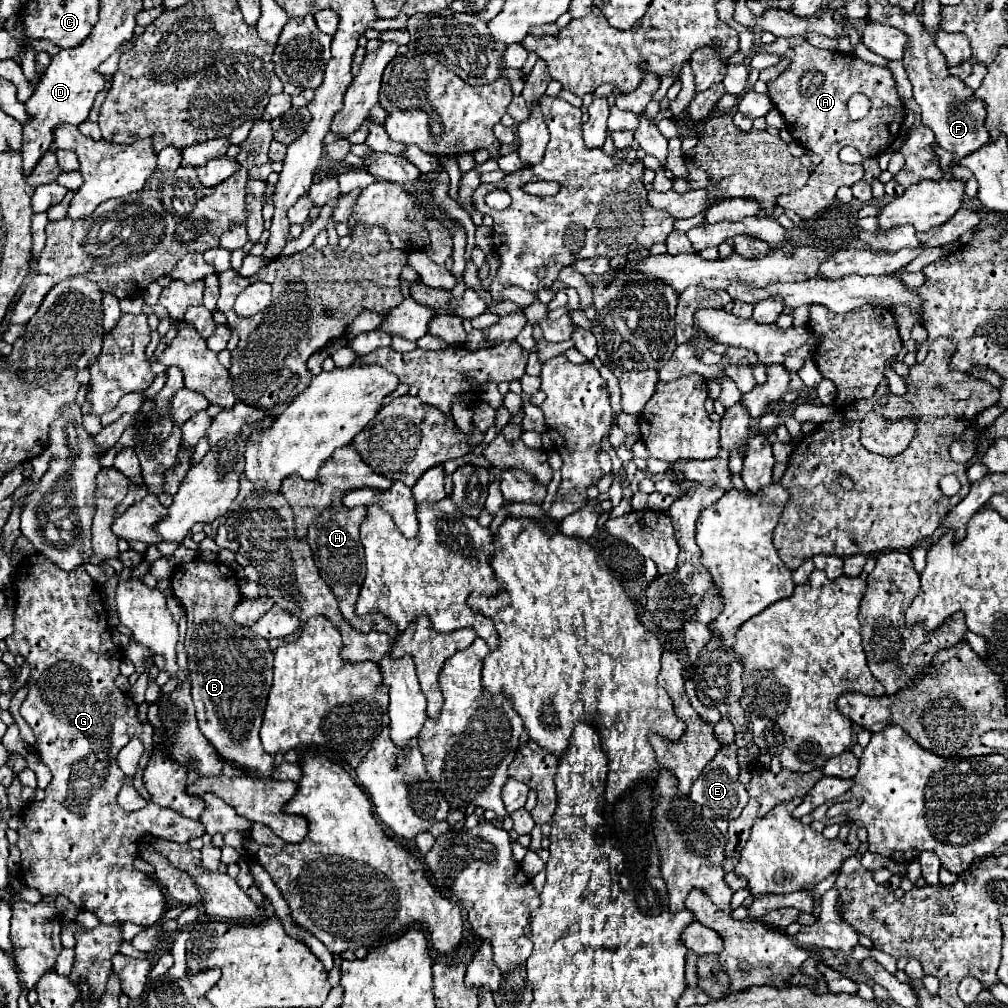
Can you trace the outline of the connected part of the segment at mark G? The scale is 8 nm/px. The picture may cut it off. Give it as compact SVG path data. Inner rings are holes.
M40 553L28 557L28 559L24 561L24 565L22 565L22 569L16 573L12 585L14 585L14 593L16 593L16 609L14 609L14 625L12 625L12 627L14 627L14 633L12 633L10 637L6 637L4 641L6 641L6 647L8 647L10 653L14 653L14 655L24 655L24 659L32 665L32 675L30 675L30 679L28 679L30 691L28 691L28 695L26 695L22 707L20 707L20 713L22 713L24 721L30 725L32 733L36 735L36 743L34 743L36 755L38 755L38 757L42 759L42 763L52 771L52 781L48 783L48 787L46 787L46 791L44 791L46 797L44 797L42 801L34 801L34 803L28 807L28 811L24 811L24 815L22 815L24 827L18 829L18 835L20 835L18 849L22 851L22 879L24 879L24 885L26 885L26 887L40 891L42 901L36 903L36 905L26 903L26 901L16 901L14 907L12 907L12 925L10 925L10 939L12 939L14 959L16 959L16 975L18 975L18 981L20 981L22 987L34 989L38 977L40 977L46 969L52 969L52 967L54 967L56 957L58 957L58 953L62 951L62 943L60 943L60 941L54 941L54 939L50 939L50 937L48 937L48 939L46 939L46 937L44 937L44 939L38 937L38 925L44 925L44 923L48 923L48 921L56 921L56 905L54 905L54 899L56 899L58 895L66 895L66 897L68 897L74 905L78 905L80 909L94 911L96 917L100 919L100 923L110 923L110 925L112 925L112 923L132 921L132 923L150 927L150 925L154 925L154 923L166 913L166 899L164 899L164 891L162 891L162 887L158 885L158 881L154 881L154 879L146 877L144 873L136 871L134 865L132 865L134 859L136 859L136 845L138 845L138 841L140 841L142 837L146 837L146 835L152 835L152 837L162 837L162 839L174 843L188 843L188 841L194 839L194 837L202 837L202 835L206 833L206 829L204 829L204 825L202 825L200 821L182 817L180 813L176 813L176 811L172 811L172 809L162 809L162 807L150 803L150 795L148 795L148 791L146 791L146 787L144 787L144 783L142 783L142 771L144 771L144 767L146 767L146 763L148 763L148 759L152 757L152 751L154 751L154 727L152 727L148 721L142 721L142 719L138 717L138 705L136 705L132 699L126 699L126 695L114 685L114 679L116 679L118 673L120 673L118 667L120 667L122 653L120 653L118 647L112 643L112 635L110 635L108 621L106 621L104 599L102 599L102 595L100 595L100 587L90 579L90 575L88 575L84 569L62 571L62 569L58 569L52 561L48 561L48 559L46 559L44 555L40 555ZM134 737L138 737L138 739L144 743L144 755L142 755L142 759L140 759L138 773L134 775L132 783L134 783L134 789L136 789L140 795L144 795L144 799L148 801L148 805L146 805L144 809L140 809L140 811L124 811L124 809L116 803L116 797L118 797L118 793L120 793L120 789L122 789L122 785L124 785L126 775L124 775L122 769L118 767L116 755L118 755L118 751L120 751L130 739L134 739Z

